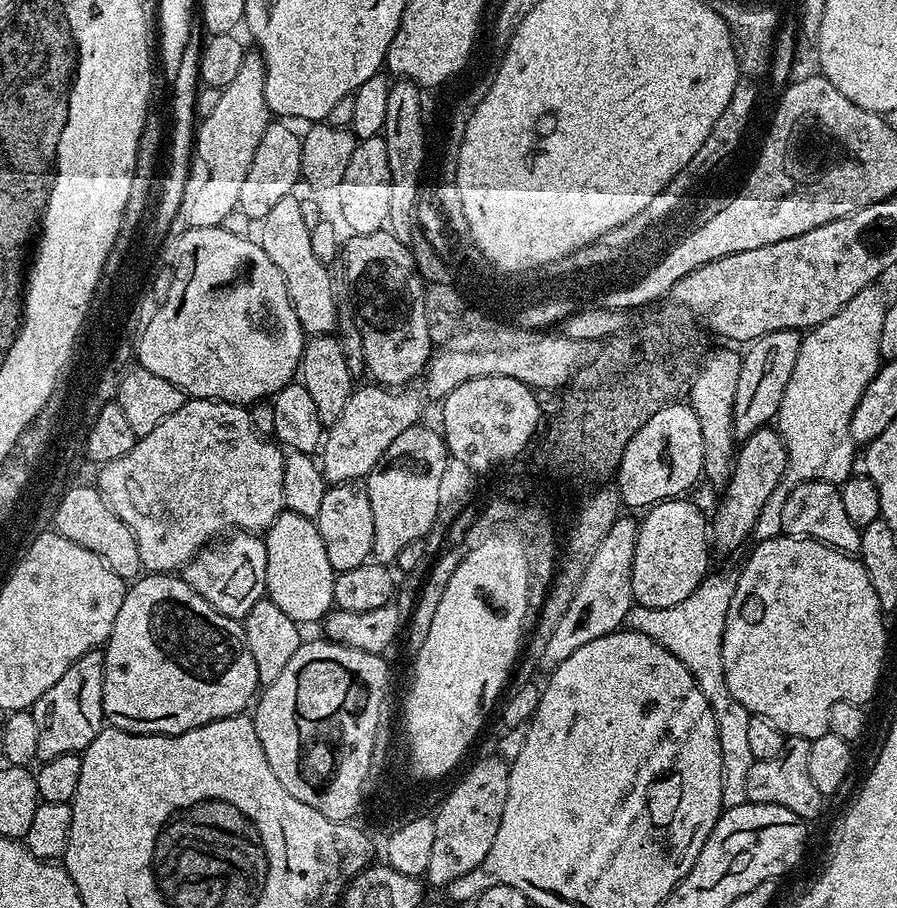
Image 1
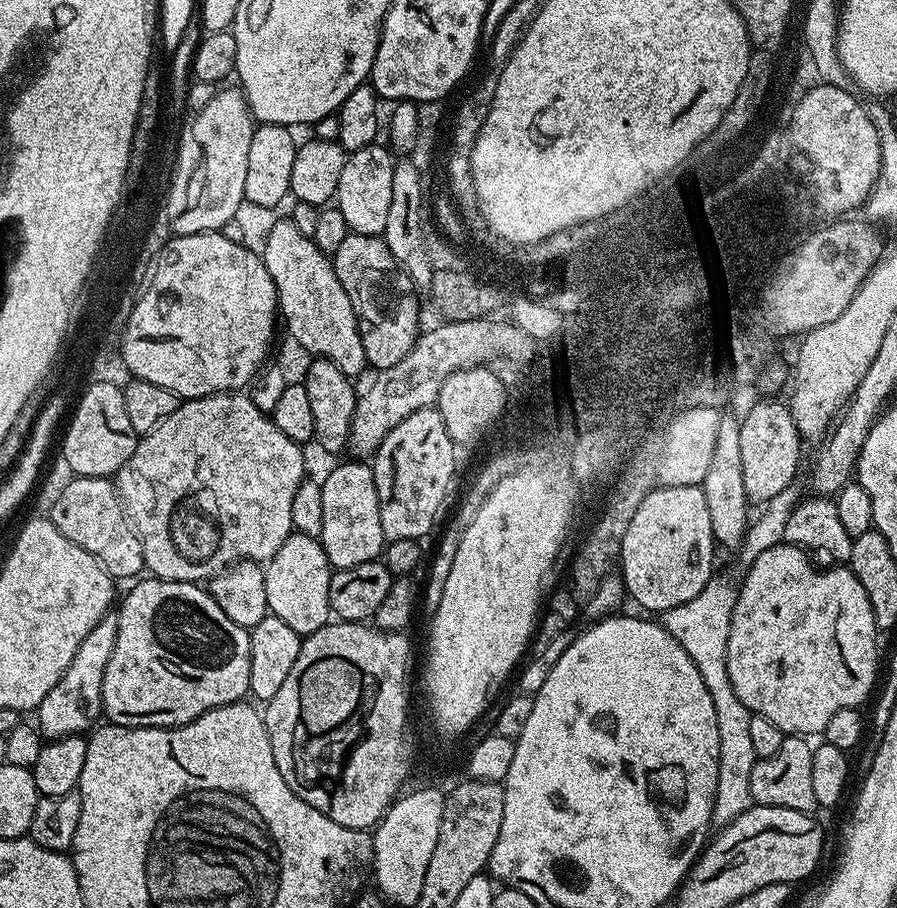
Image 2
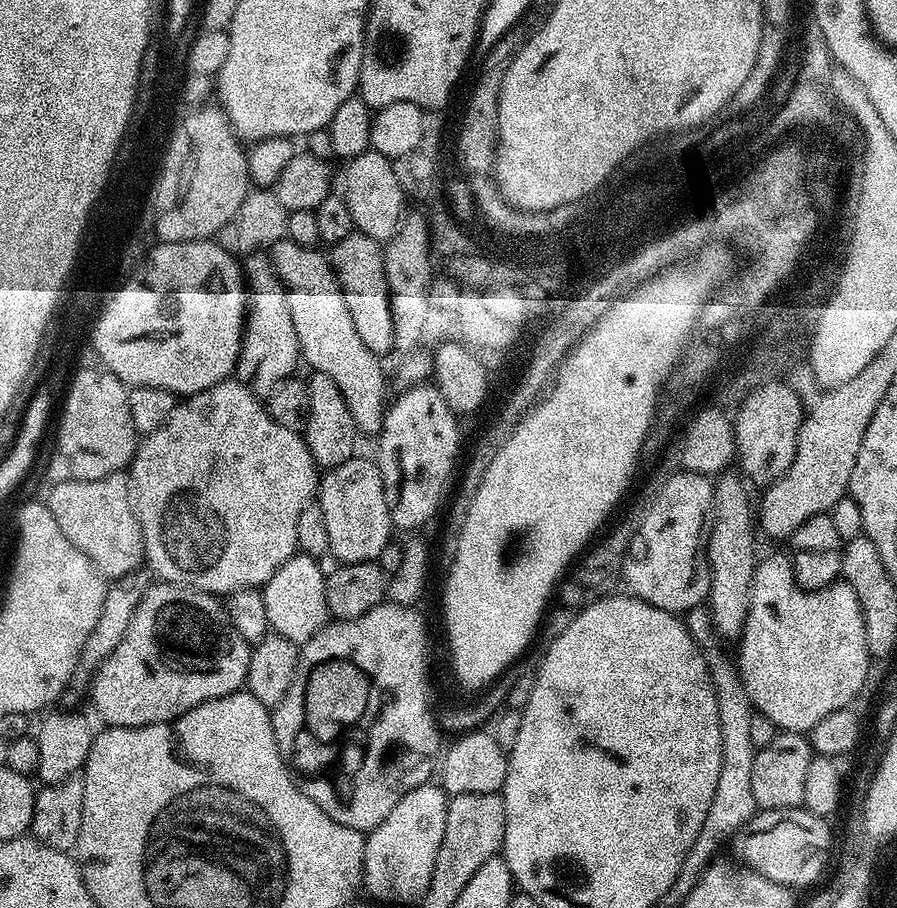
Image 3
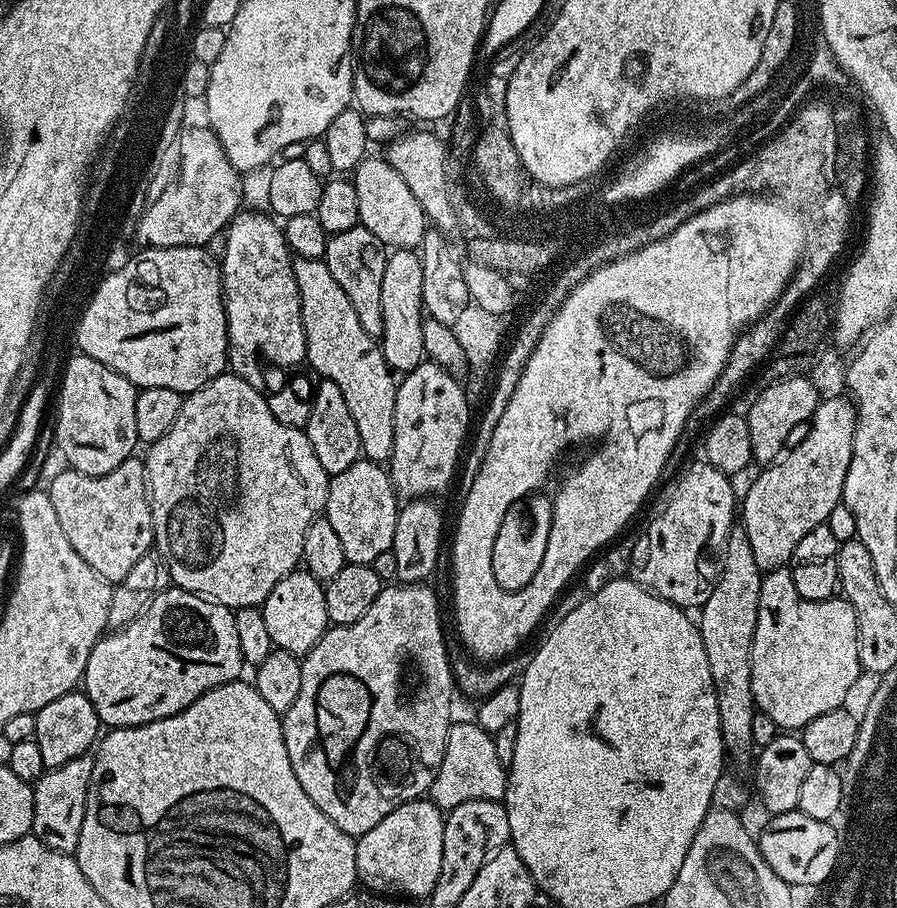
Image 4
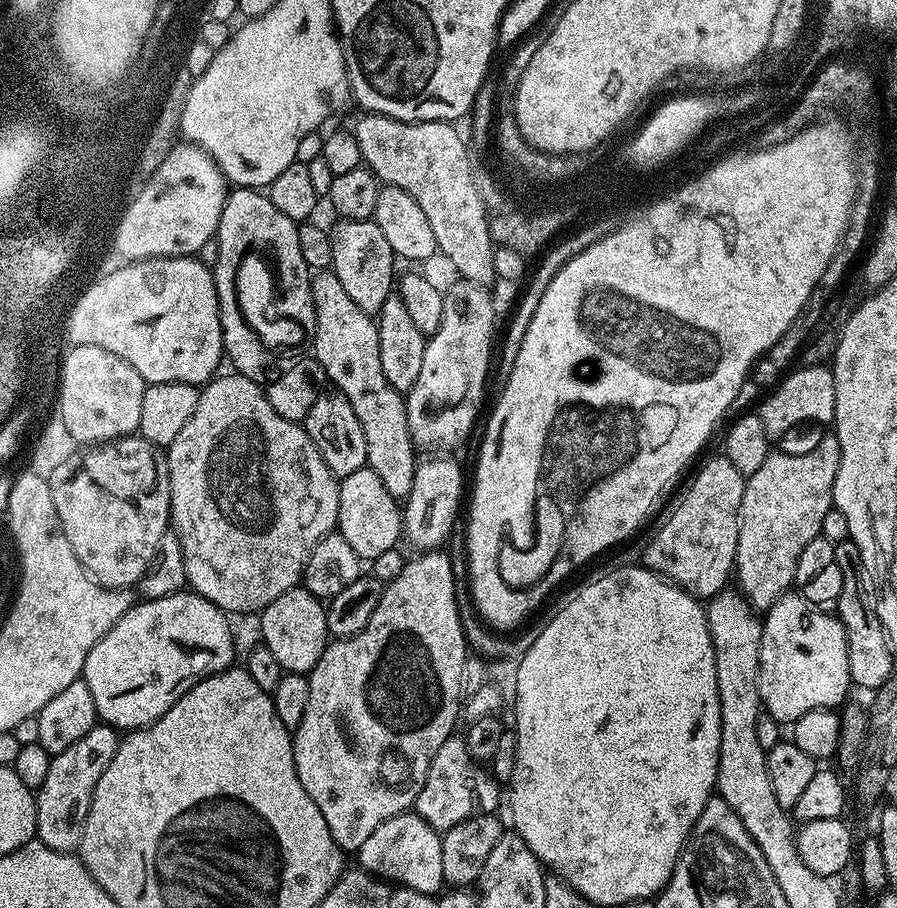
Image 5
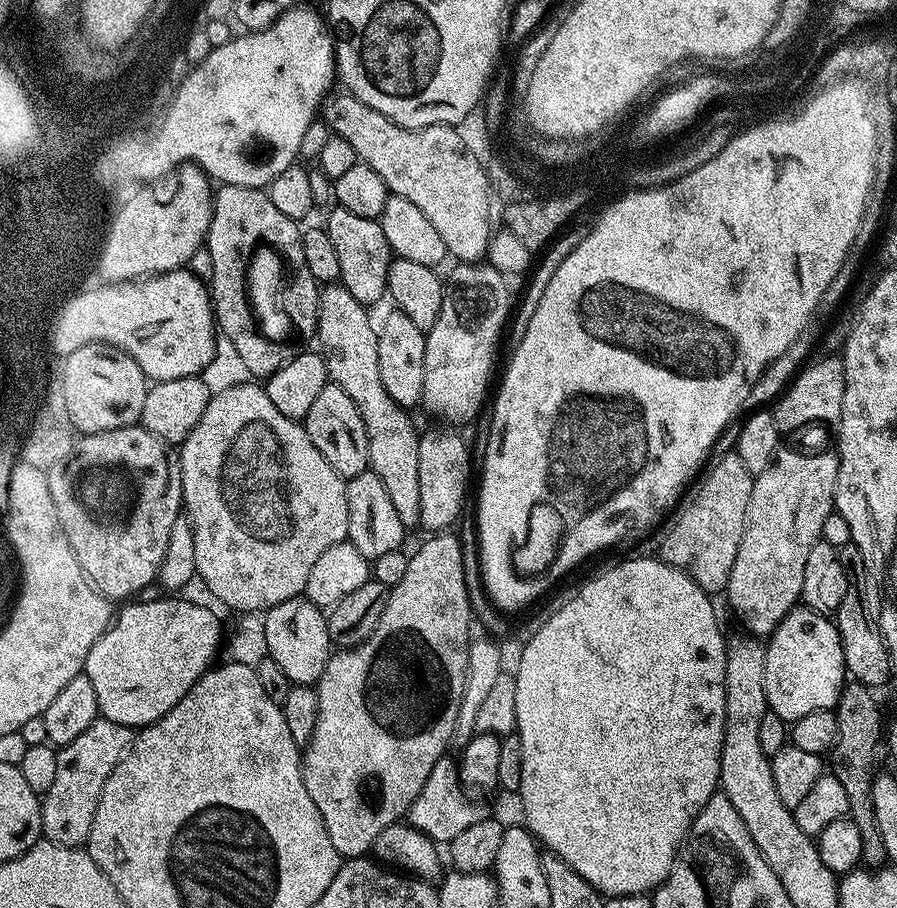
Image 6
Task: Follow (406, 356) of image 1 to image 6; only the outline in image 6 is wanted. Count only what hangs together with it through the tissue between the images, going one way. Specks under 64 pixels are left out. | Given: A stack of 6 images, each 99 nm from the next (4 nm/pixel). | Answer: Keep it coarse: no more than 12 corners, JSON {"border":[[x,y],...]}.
{"border":[[336,206],[326,231],[339,283],[385,299],[394,253],[376,220]]}

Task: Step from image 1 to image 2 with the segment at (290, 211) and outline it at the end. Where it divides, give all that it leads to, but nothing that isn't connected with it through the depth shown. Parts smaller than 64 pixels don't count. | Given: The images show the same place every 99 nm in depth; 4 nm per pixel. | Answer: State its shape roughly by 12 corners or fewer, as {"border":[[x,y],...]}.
{"border":[[278,218],[262,259],[283,327],[350,378],[367,369],[329,253]]}

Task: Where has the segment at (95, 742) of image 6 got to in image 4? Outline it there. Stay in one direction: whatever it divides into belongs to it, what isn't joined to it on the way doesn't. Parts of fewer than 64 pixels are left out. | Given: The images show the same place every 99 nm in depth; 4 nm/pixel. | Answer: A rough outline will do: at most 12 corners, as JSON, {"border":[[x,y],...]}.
{"border":[[85,754],[35,781],[31,835],[75,853],[92,777]]}

